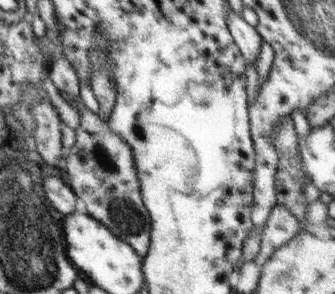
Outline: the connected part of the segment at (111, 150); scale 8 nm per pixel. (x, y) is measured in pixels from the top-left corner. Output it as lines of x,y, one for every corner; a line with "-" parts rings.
47,37
37,38
36,40
44,40
44,44
40,44
43,54
49,58
48,73
50,79
59,90
59,92
68,95
68,103
78,111
80,115
80,126
75,130
76,142
73,148
70,148
68,156
66,156
66,174
70,179
71,190
75,193
75,196
82,199
86,204
87,213
93,216
96,220
106,225
113,231
114,236
117,236
120,240
130,244
132,248
141,256
146,256
148,248
150,248
150,234
151,234
151,218
149,212
146,210
141,198
140,182
138,179
138,169
136,169
136,163
134,163
134,153
132,153
132,147
126,143
124,139
118,133
110,130
106,121
101,120
97,114
91,112
82,101
79,96
79,78
75,72
75,68
71,66
71,63
60,54
60,46
56,46
50,43

